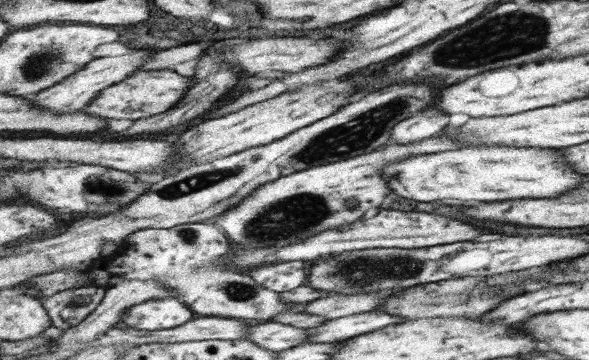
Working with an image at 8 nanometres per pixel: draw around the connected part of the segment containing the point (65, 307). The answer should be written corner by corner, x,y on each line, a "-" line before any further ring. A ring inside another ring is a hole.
84,286
83,288
58,292
51,296
40,296
52,318
52,325
62,330
82,323
102,303
107,288

